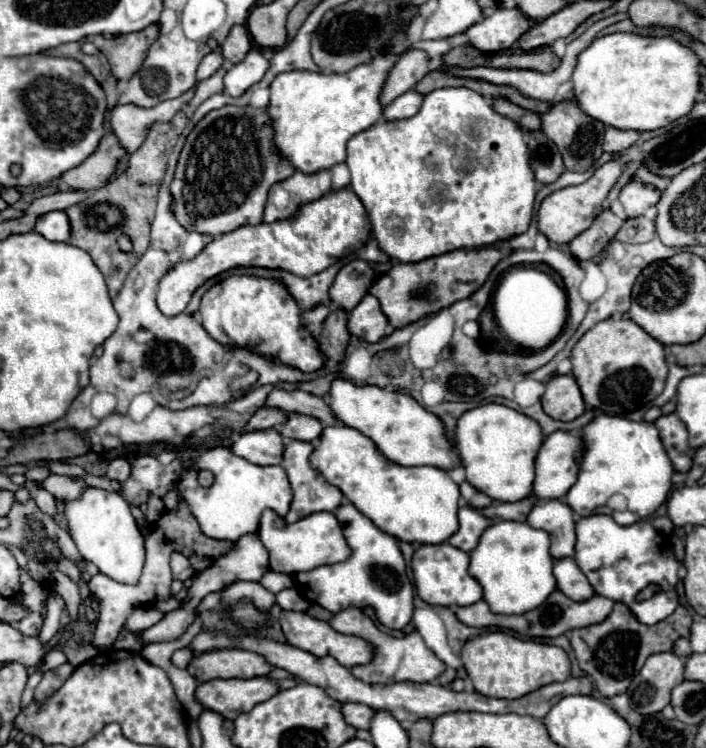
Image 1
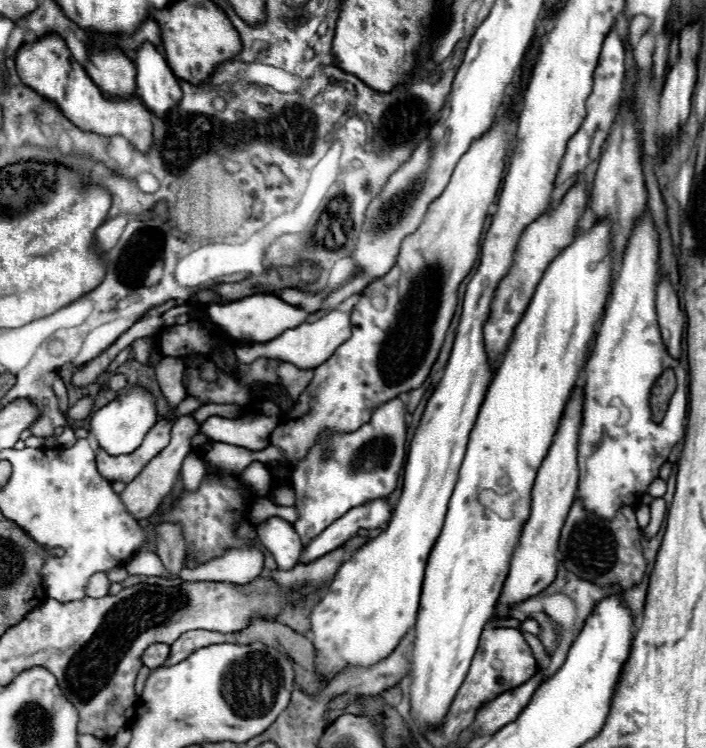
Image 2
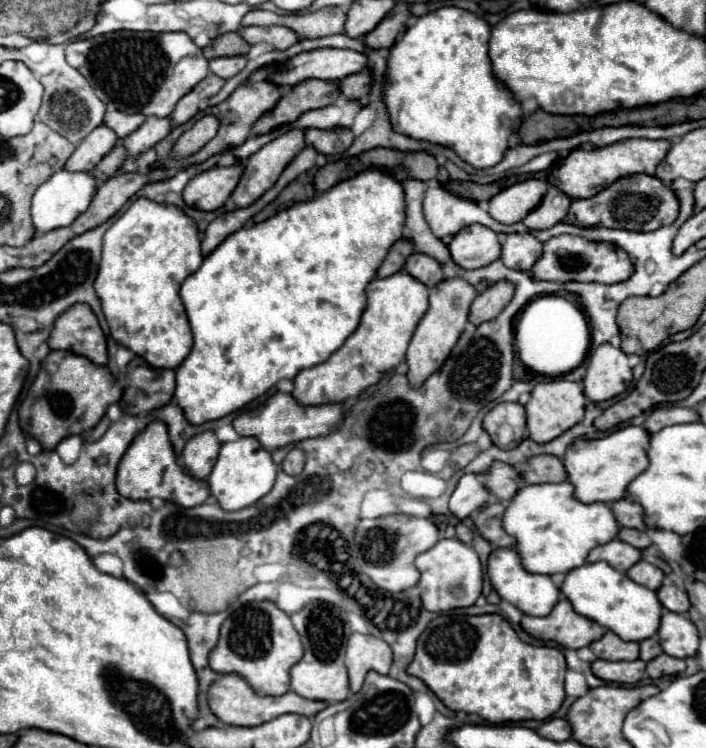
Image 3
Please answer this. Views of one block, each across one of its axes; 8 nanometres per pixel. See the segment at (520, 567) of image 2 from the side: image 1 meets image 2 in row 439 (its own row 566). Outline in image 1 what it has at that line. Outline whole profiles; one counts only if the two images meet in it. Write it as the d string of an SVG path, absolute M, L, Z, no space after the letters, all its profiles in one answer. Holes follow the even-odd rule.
M562 558L554 562L554 576L558 582L558 590L568 594L568 598L582 602L594 596L594 590L588 582L588 578L584 578L582 570L576 566L574 558Z

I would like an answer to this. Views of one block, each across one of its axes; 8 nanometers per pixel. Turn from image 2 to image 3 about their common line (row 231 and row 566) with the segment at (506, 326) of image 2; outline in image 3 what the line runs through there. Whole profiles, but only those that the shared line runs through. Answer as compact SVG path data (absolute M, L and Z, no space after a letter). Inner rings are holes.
M570 482L522 486L504 512L504 530L516 538L516 550L528 572L558 574L578 568L586 562L592 548L612 542L620 534L612 508L608 504L584 504L576 498Z

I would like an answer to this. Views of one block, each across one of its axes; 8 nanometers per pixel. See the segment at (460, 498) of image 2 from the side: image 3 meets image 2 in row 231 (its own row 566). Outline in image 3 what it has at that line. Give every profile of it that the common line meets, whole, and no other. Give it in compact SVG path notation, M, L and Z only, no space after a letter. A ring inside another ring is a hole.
M594 562L570 570L562 582L562 592L568 596L578 614L612 630L626 642L642 642L652 638L660 628L662 606L656 592L632 582L624 572L614 570L606 562Z

